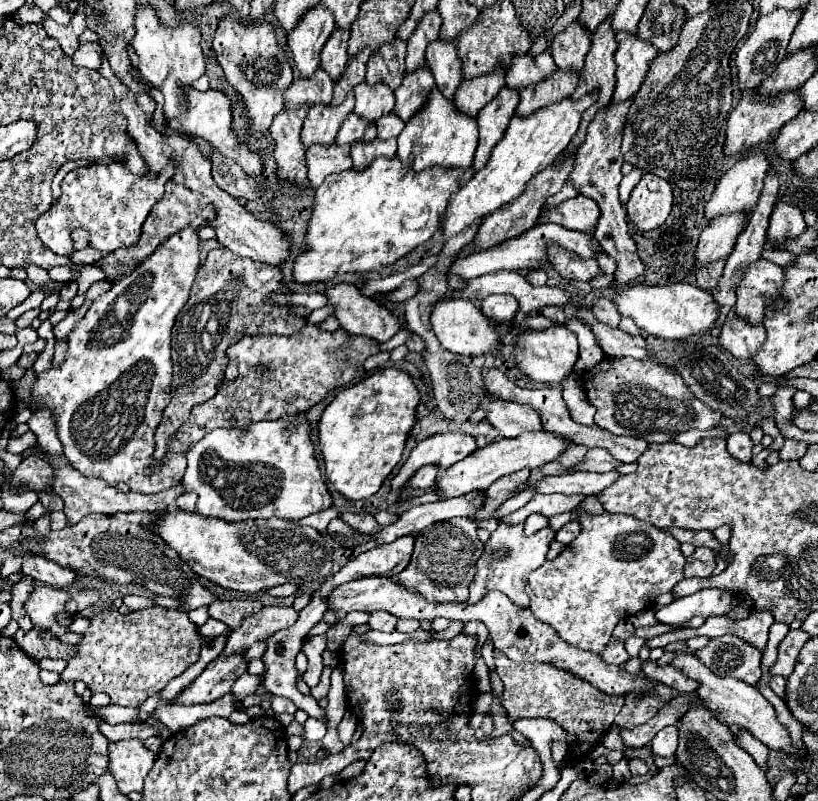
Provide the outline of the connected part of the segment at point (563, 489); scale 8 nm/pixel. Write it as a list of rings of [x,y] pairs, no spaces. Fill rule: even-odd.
[[[575,471],[555,477],[545,477],[537,483],[537,493],[563,493],[563,495],[599,495],[621,477],[619,471],[611,473],[589,473]]]

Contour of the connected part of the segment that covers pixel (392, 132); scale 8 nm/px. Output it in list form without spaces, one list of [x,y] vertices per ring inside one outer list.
[[[393,113],[381,117],[375,125],[377,125],[379,139],[391,139],[391,137],[397,137],[397,135],[403,131],[403,127],[405,127],[405,123],[403,123],[397,115],[393,115]]]

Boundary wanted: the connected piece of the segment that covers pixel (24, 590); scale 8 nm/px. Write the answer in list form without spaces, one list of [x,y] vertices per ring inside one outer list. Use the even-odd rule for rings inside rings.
[[[21,573],[21,579],[11,585],[11,601],[9,601],[9,605],[13,609],[13,619],[19,621],[21,629],[33,627],[31,619],[27,619],[27,613],[23,611],[23,603],[31,597],[33,589],[35,589],[35,579],[31,579],[31,575],[23,575],[23,573]]]

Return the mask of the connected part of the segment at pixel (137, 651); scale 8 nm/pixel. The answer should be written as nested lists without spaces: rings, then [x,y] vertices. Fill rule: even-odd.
[[[157,605],[121,615],[117,609],[107,607],[91,619],[91,625],[81,641],[81,649],[73,659],[69,659],[65,671],[61,673],[61,681],[85,681],[91,691],[107,693],[115,705],[139,707],[147,697],[157,695],[173,677],[181,675],[191,663],[195,663],[205,641],[207,637],[199,633],[199,627],[187,617],[185,611]]]

